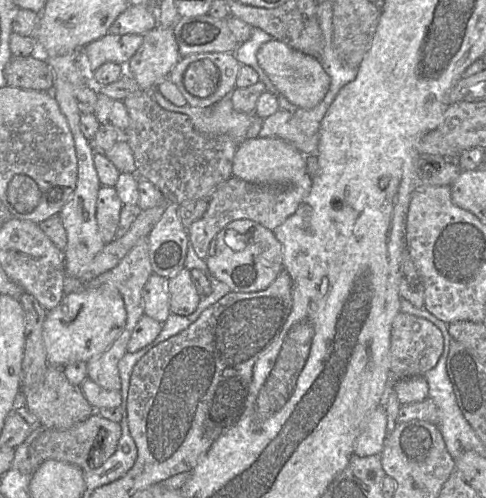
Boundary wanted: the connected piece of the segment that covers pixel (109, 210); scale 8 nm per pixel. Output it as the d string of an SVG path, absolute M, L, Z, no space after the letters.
M101 185L97 197L96 221L105 244L116 238L122 205L114 187Z

